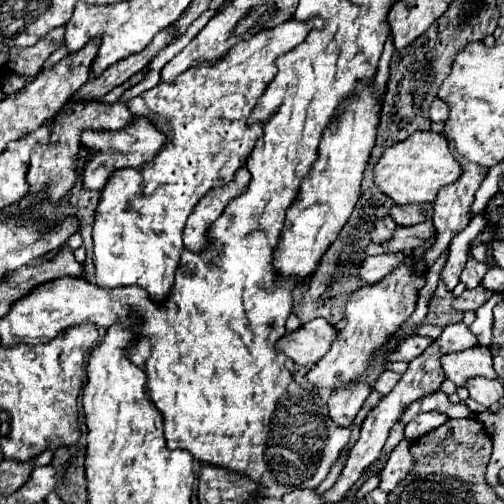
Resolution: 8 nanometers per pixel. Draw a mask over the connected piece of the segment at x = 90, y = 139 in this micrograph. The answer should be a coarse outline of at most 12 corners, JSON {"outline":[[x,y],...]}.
{"outline":[[106,130],[82,132],[82,144],[88,148],[108,148]]}

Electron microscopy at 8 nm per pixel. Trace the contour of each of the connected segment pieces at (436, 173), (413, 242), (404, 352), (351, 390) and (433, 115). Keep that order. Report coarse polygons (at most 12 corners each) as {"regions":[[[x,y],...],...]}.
{"regions":[[[414,132],[386,148],[376,188],[396,204],[434,202],[460,164],[446,138]],[[432,220],[396,228],[384,244],[370,242],[364,254],[410,254],[436,234]],[[408,336],[386,360],[410,362],[420,356],[432,338]],[[366,382],[336,390],[328,398],[330,418],[352,426],[372,386]],[[438,98],[430,106],[430,120],[444,122],[448,104]]]}

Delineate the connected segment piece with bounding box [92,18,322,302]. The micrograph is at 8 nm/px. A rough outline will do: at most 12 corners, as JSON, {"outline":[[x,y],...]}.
{"outline":[[290,18],[128,102],[168,142],[116,170],[94,282],[166,298],[188,214],[244,166]]}

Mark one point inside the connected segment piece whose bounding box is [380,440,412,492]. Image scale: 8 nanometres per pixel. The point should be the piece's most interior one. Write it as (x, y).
(400, 461)

